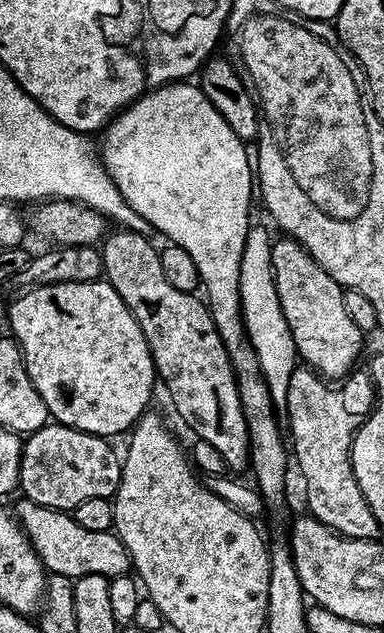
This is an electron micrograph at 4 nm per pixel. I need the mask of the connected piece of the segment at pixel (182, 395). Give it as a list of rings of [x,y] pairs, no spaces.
[[[119,227],[114,231],[116,233],[111,231],[106,234],[101,245],[105,279],[117,291],[117,295],[121,295],[121,299],[137,319],[151,349],[151,358],[155,360],[157,377],[162,388],[163,385],[167,388],[176,411],[191,424],[192,431],[196,433],[194,436],[209,443],[209,447],[213,447],[217,455],[221,455],[224,466],[232,474],[242,474],[239,472],[248,468],[251,459],[249,431],[244,421],[243,404],[239,398],[237,373],[233,368],[233,361],[231,365],[230,359],[227,358],[227,349],[219,338],[221,330],[215,324],[210,308],[202,300],[199,302],[195,293],[177,291],[177,287],[173,287],[173,283],[165,279],[165,271],[161,271],[159,250],[146,237],[126,227]]]

